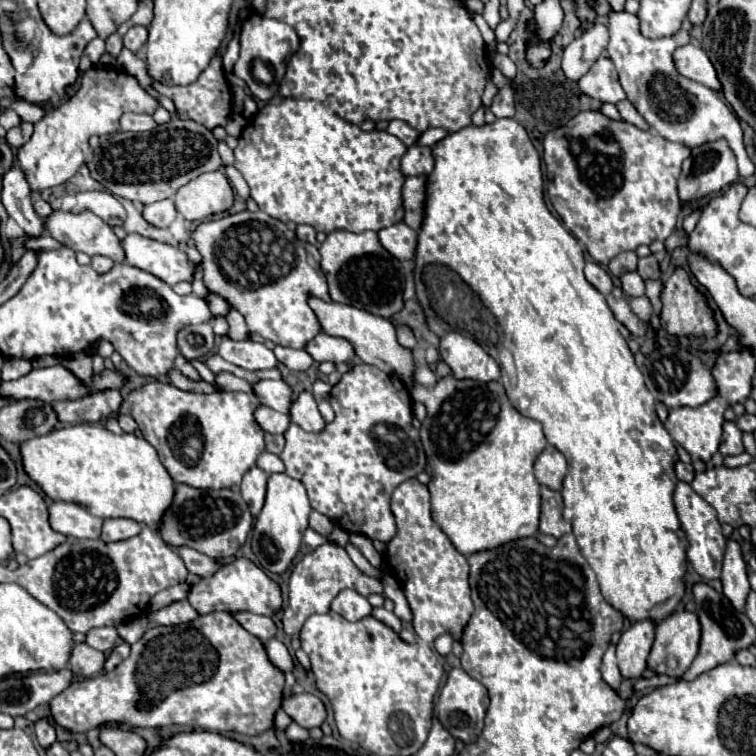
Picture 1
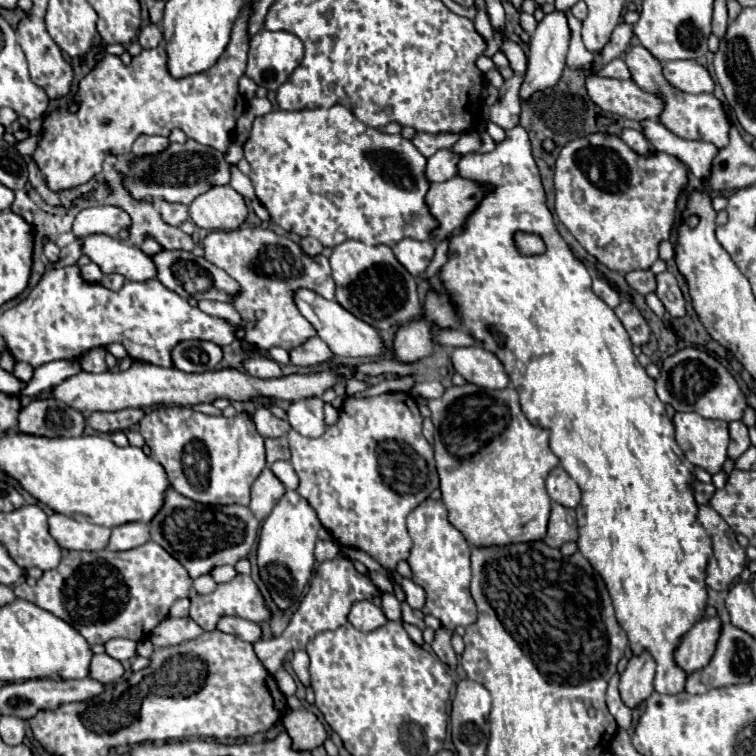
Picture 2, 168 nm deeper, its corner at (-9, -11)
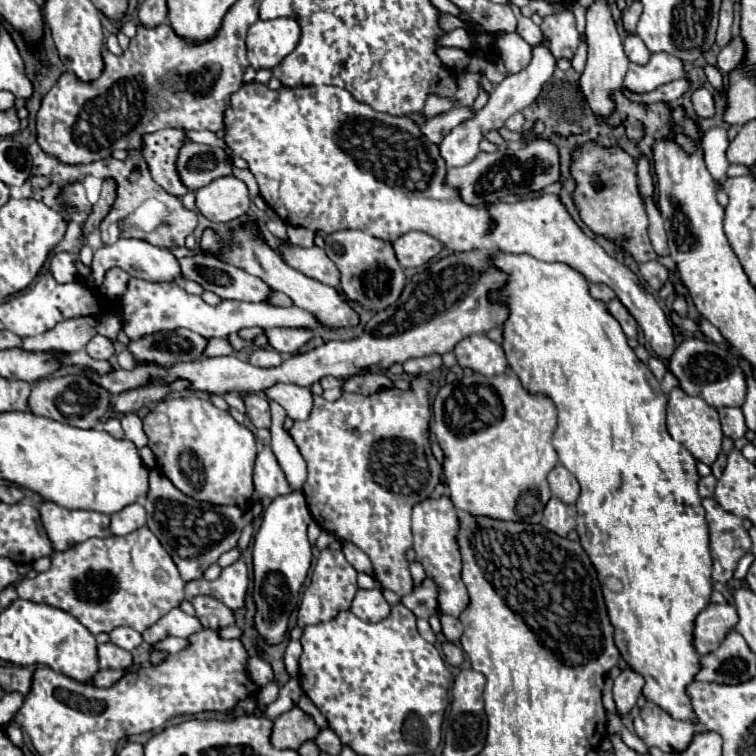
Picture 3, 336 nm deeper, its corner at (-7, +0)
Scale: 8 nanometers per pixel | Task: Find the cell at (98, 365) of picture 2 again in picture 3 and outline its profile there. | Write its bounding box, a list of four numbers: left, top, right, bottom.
[86,335,114,361]

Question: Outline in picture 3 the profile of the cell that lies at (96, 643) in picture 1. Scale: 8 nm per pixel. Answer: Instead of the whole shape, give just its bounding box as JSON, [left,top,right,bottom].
[110,627,142,651]

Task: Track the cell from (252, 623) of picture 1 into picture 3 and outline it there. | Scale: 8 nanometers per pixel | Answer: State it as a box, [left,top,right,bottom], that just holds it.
[192,597,236,629]

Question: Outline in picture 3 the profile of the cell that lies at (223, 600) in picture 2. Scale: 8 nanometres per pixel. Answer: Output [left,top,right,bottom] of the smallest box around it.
[186,559,248,609]

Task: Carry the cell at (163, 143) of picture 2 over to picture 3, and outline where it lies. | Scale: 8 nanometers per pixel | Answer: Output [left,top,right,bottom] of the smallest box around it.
[140,129,188,197]

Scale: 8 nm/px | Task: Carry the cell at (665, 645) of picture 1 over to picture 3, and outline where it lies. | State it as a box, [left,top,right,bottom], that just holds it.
[694,603,738,655]

